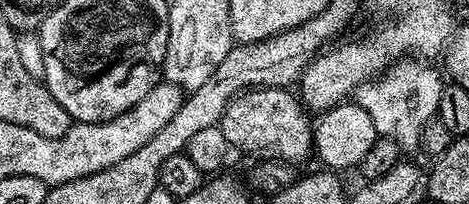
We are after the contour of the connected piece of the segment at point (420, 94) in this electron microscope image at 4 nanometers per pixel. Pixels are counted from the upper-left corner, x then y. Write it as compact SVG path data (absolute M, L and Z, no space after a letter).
M418 58L398 59L377 80L366 82L355 90L354 100L373 118L379 137L390 138L400 144L404 152L421 145L427 124L437 117L440 92L444 85L436 69Z

